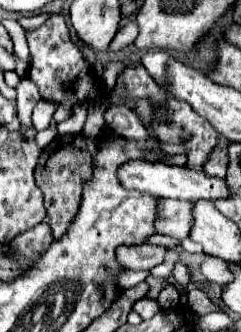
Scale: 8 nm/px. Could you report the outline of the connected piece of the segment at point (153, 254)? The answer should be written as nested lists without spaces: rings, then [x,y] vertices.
[[[140,244],[140,246],[120,246],[116,250],[118,262],[122,262],[128,270],[152,270],[154,266],[164,262],[168,248],[164,246],[152,246],[152,244]]]

